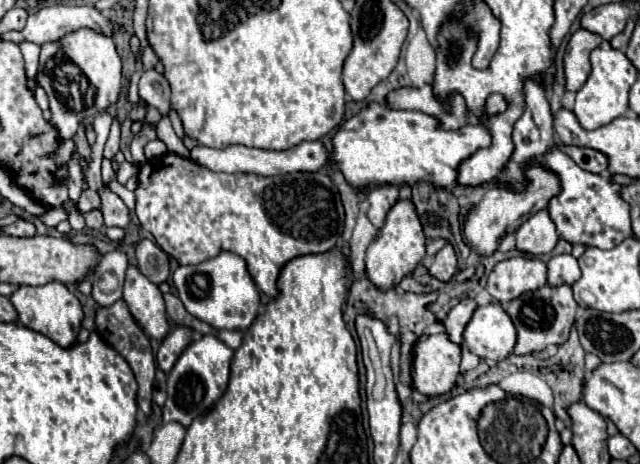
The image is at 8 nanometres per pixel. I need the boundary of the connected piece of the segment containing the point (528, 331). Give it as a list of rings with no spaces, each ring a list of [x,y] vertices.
[[[542,286],[534,292],[528,292],[528,294],[522,294],[520,298],[512,300],[508,306],[506,306],[506,312],[508,316],[512,318],[516,330],[518,330],[518,340],[516,340],[516,346],[514,346],[514,354],[516,356],[524,356],[524,354],[534,354],[534,352],[540,352],[544,348],[548,348],[550,344],[564,344],[568,340],[568,334],[570,334],[570,328],[574,324],[574,314],[576,314],[576,300],[572,296],[572,288],[570,286],[558,286],[558,288],[552,288],[552,286]]]

